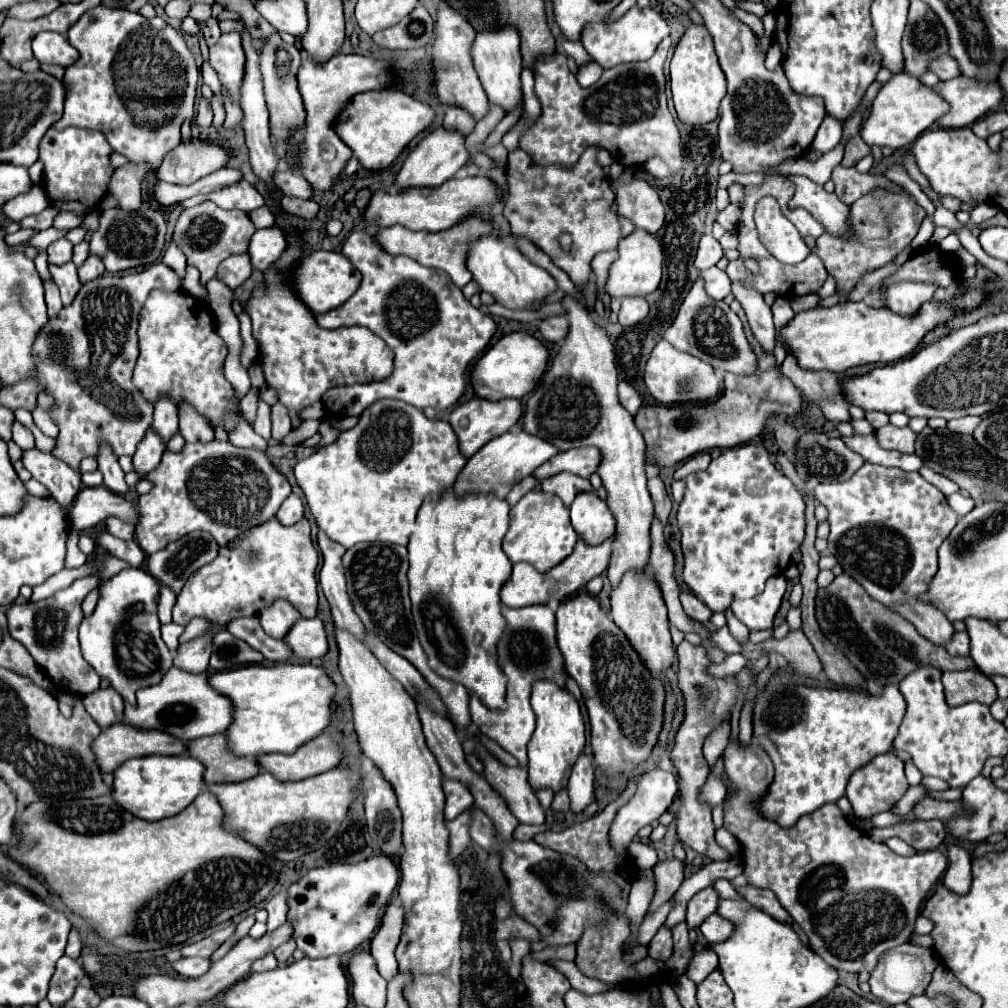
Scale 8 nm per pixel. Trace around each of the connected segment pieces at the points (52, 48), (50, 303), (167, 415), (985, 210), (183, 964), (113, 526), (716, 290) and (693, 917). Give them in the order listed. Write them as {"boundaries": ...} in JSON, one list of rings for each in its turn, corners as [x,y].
{"boundaries":[[[[39,32],[33,38],[33,54],[41,64],[57,64],[57,66],[71,66],[79,52],[69,44],[69,40],[57,32]]],[[[43,280],[43,286],[45,286],[45,302],[47,302],[47,310],[49,310],[49,316],[57,316],[57,312],[63,308],[61,304],[61,298],[59,298],[59,288],[55,286],[53,280]]],[[[161,394],[155,402],[155,420],[153,426],[159,430],[163,440],[167,442],[177,432],[177,404],[169,394]]],[[[983,202],[983,204],[979,204],[979,206],[975,206],[975,208],[971,210],[971,222],[979,224],[979,222],[983,222],[983,220],[993,218],[997,212],[999,212],[997,206],[993,206],[991,202]]],[[[199,956],[181,958],[179,962],[173,964],[173,968],[185,978],[199,978],[201,974],[205,974],[209,970],[209,966],[211,966],[211,960],[209,958],[199,958]]],[[[109,518],[107,520],[107,532],[113,534],[115,538],[121,538],[121,540],[133,540],[133,526],[131,524],[125,524],[121,522],[119,518]]],[[[717,266],[701,272],[701,276],[705,278],[705,290],[707,290],[707,294],[711,298],[723,300],[731,292],[731,280],[729,280],[729,276],[723,270],[719,270]]],[[[713,886],[703,888],[701,892],[697,892],[687,906],[687,926],[689,928],[699,928],[701,922],[713,914],[719,906],[719,894]]]]}

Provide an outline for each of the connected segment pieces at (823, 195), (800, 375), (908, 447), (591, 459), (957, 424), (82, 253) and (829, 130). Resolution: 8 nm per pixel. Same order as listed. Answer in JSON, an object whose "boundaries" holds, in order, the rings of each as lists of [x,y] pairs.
{"boundaries":[[[[791,176],[795,182],[795,204],[809,210],[821,226],[825,226],[827,234],[849,234],[849,206],[845,206],[837,194],[829,194],[823,186],[811,182],[805,176]]],[[[787,354],[781,372],[803,392],[805,398],[809,398],[813,404],[817,404],[825,418],[829,422],[851,422],[849,404],[845,402],[839,378],[831,372],[809,372],[797,366],[797,360]]],[[[883,426],[875,432],[877,442],[885,450],[899,450],[905,454],[913,452],[915,446],[915,432],[911,428],[897,428],[897,426]]],[[[585,446],[585,448],[573,448],[567,452],[559,452],[557,456],[553,456],[551,460],[547,460],[545,464],[541,464],[533,476],[537,480],[545,480],[549,476],[555,476],[559,472],[571,472],[577,474],[581,478],[589,478],[597,464],[599,464],[599,450],[595,450],[593,446]]],[[[965,416],[965,418],[957,418],[957,420],[949,420],[947,428],[959,434],[973,434],[973,430],[981,424],[979,416]]],[[[87,242],[75,244],[75,246],[73,246],[73,264],[75,264],[75,266],[81,266],[81,262],[85,262],[87,254],[89,254],[89,244],[87,244]]],[[[825,114],[825,120],[819,126],[811,148],[817,152],[823,152],[823,154],[829,152],[841,140],[841,130],[843,130],[841,122],[837,122],[837,118],[829,118],[829,114]]]]}

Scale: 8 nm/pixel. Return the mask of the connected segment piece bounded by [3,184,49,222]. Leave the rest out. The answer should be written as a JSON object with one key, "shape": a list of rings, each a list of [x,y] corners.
{"shape":[[[35,184],[27,194],[21,194],[17,198],[13,198],[11,202],[7,202],[3,212],[13,222],[19,222],[25,216],[45,210],[47,206],[49,206],[49,198],[47,198],[45,190],[39,184]]]}

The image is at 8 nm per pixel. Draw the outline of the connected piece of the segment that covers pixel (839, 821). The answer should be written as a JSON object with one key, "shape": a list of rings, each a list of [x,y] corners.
{"shape":[[[731,736],[727,748],[721,754],[725,774],[731,780],[731,796],[727,796],[723,802],[723,818],[725,828],[743,844],[743,874],[751,886],[775,892],[781,906],[809,936],[811,950],[825,958],[829,966],[845,972],[871,972],[877,964],[877,958],[885,950],[909,940],[923,900],[935,890],[947,868],[947,856],[939,850],[917,852],[909,858],[899,856],[891,852],[887,844],[873,842],[865,832],[855,828],[841,814],[837,804],[825,804],[815,812],[805,814],[791,828],[783,828],[777,822],[767,820],[763,814],[759,814],[759,800],[765,796],[769,784],[773,782],[773,762],[767,754],[759,752],[761,748],[757,742],[741,748],[739,738]]]}

